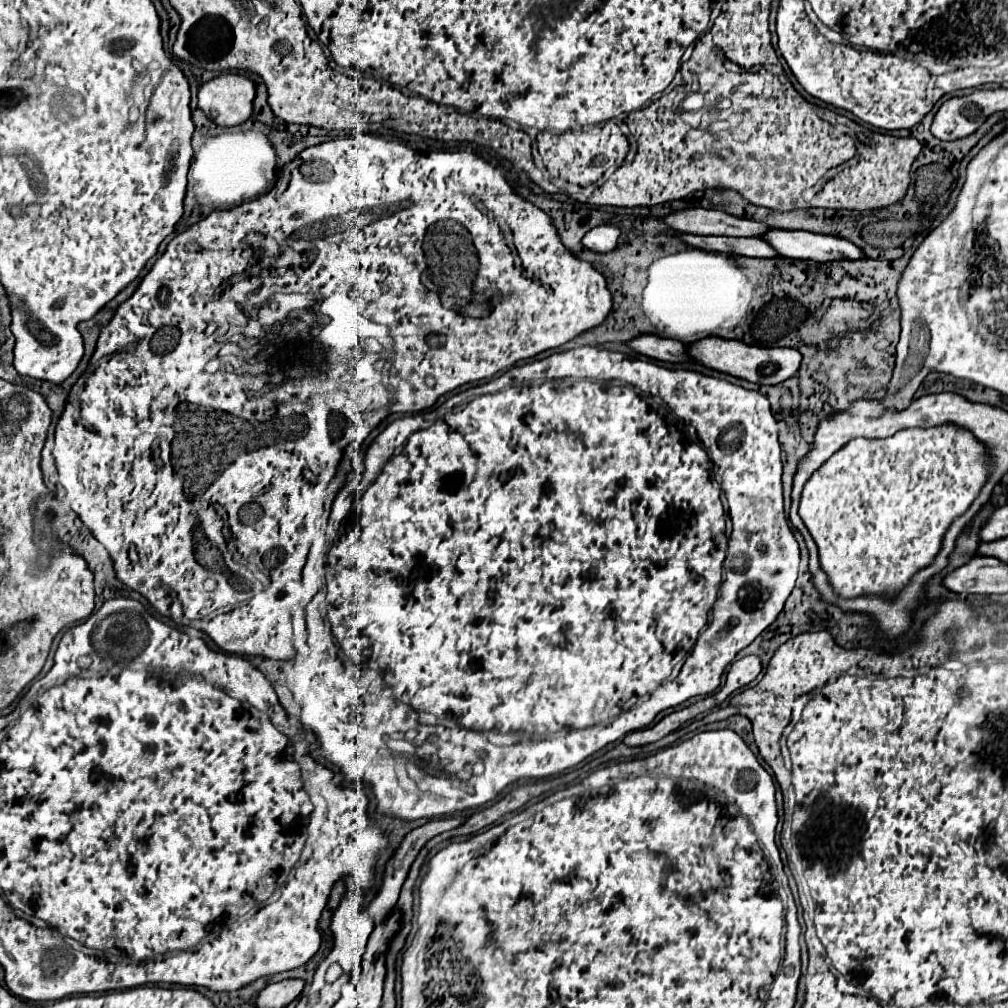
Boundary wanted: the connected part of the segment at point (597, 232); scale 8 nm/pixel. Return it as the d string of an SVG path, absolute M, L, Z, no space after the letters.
M599 225L599 227L593 227L591 231L587 231L583 235L581 243L583 243L583 247L587 247L591 251L607 253L607 251L615 249L617 239L619 239L619 229L617 227L613 227L613 225Z

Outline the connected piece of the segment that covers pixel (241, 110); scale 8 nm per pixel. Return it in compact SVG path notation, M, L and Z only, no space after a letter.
M219 75L199 89L199 107L223 127L235 127L251 117L255 83L243 75Z

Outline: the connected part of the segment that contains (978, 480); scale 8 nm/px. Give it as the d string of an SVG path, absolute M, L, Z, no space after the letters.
M951 423L929 429L901 429L885 439L857 437L843 445L809 477L799 501L799 515L819 547L819 563L833 593L843 599L861 595L895 599L909 585L917 569L925 569L935 559L935 553L939 553L943 545L943 533L947 533L951 521L961 517L975 497L979 497L989 479L991 465L993 455L987 445L967 427Z

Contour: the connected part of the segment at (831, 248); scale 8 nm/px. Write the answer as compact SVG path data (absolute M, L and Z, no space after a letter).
M769 229L763 237L779 255L791 259L811 259L811 261L833 261L833 259L861 259L863 253L841 237L819 235L809 231L789 231L789 229Z

